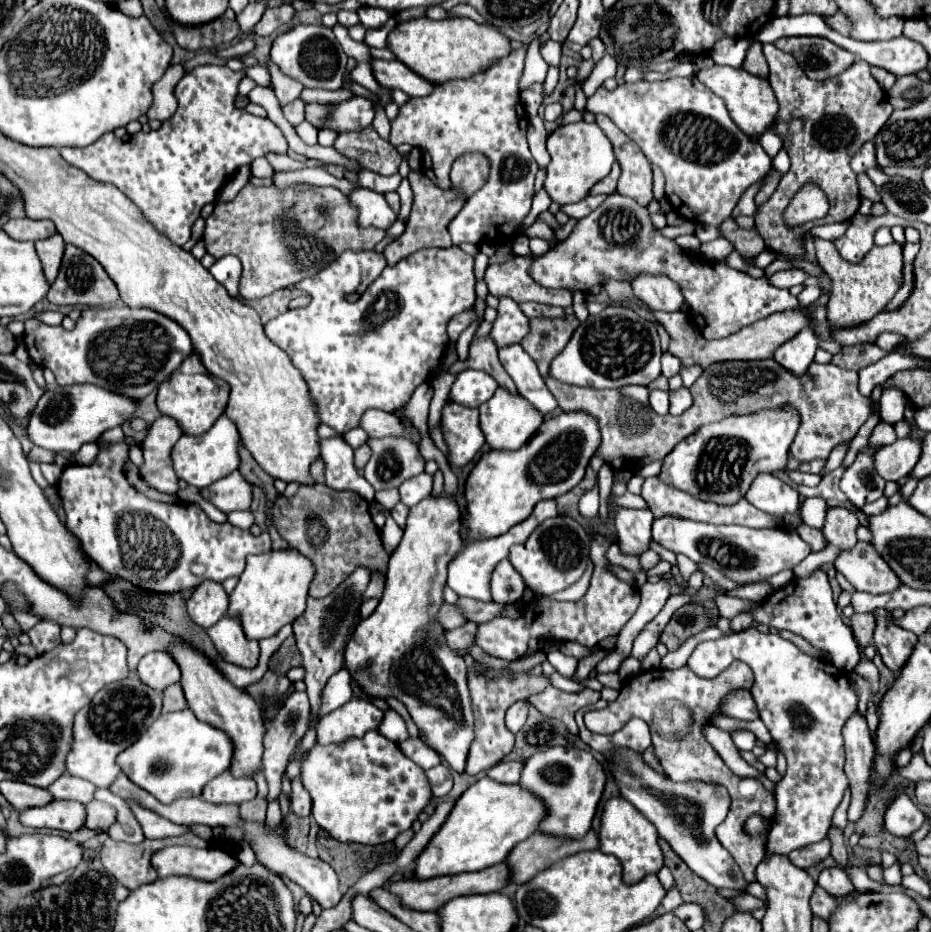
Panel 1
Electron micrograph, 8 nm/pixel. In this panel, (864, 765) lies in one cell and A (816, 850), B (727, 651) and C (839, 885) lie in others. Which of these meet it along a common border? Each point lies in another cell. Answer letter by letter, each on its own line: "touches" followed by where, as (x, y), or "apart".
A: apart
B: touches (844, 749)
C: apart

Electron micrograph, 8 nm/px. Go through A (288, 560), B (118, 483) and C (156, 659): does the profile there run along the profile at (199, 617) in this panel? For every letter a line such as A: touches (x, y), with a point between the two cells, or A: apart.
A: touches (228, 603)
B: touches (207, 579)
C: apart

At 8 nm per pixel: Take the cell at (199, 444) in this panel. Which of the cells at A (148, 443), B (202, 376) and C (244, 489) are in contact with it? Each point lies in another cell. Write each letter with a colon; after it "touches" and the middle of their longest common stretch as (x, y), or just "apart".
A: touches (171, 460)
B: touches (207, 430)
C: touches (218, 479)

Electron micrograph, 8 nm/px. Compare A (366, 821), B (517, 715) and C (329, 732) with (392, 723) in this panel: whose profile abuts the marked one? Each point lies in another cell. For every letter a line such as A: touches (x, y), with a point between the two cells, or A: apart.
A: touches (387, 737)
B: apart
C: touches (381, 721)

